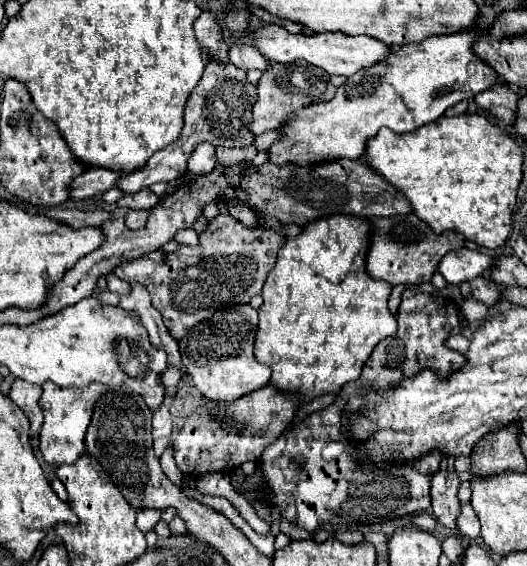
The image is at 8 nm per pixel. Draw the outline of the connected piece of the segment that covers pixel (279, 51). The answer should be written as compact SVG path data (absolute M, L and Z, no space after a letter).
M264 25L254 31L252 35L254 45L258 51L276 63L292 63L294 59L304 59L310 65L316 65L324 69L328 75L344 75L350 77L360 69L366 69L370 65L376 65L384 61L390 55L390 47L378 39L370 39L366 35L350 37L344 33L316 33L316 35L292 35L280 25Z

